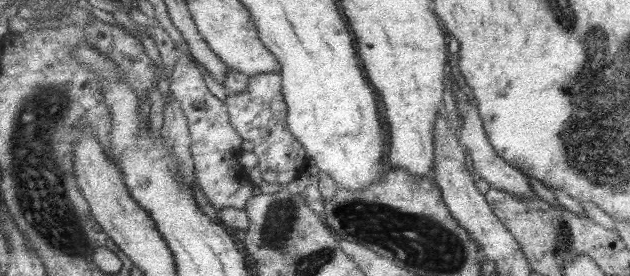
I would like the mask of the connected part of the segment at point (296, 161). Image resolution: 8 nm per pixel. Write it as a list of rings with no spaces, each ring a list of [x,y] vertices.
[[[269,72],[252,76],[244,92],[231,93],[225,100],[235,131],[254,143],[254,153],[266,183],[288,186],[308,170],[306,147],[294,136],[288,124],[288,105],[283,93],[283,75]]]

